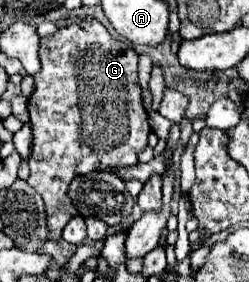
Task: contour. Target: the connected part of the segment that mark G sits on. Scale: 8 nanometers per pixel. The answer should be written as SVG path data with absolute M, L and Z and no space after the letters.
M84 18L80 22L68 24L60 28L54 36L40 40L40 60L42 70L34 76L36 90L28 98L30 126L34 134L32 154L30 154L30 176L28 184L42 196L46 206L46 226L48 238L58 240L62 236L64 226L72 216L76 216L76 208L66 198L68 182L78 174L88 174L98 166L134 166L138 162L138 154L148 144L148 114L142 106L142 90L138 84L138 54L126 42L116 40L106 26L96 18Z

